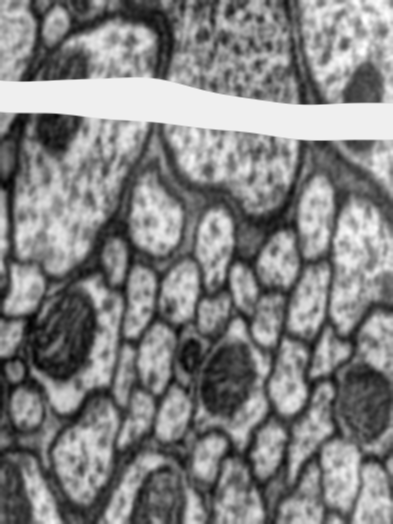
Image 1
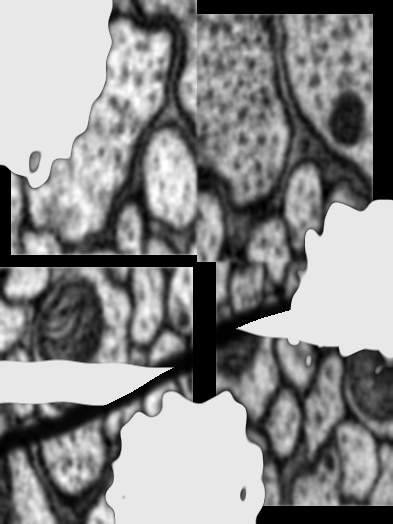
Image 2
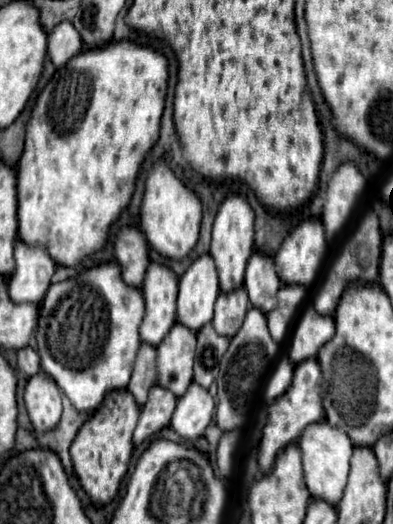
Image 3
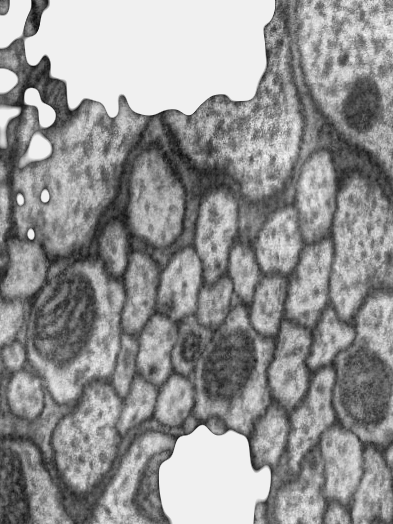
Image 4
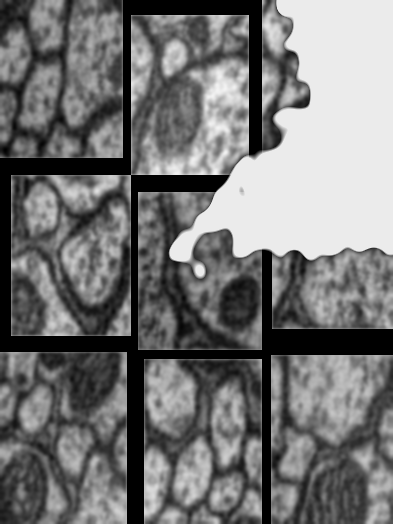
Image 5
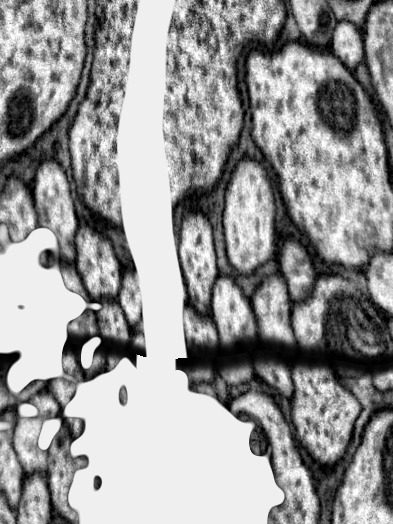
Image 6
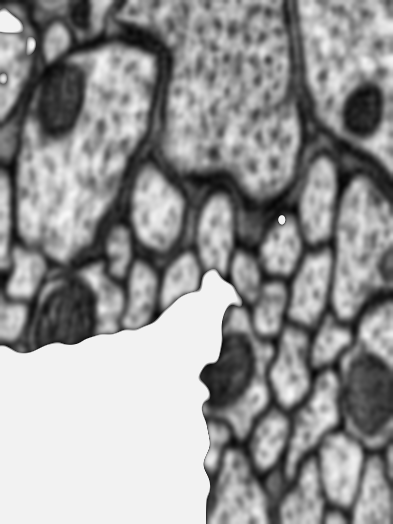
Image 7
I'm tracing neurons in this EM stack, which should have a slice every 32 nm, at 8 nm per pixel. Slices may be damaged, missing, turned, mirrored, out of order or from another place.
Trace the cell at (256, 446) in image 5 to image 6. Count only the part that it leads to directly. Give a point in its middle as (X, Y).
(134, 291)

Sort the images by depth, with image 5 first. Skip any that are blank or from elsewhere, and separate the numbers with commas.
5, 7, 3, 1, 4, 2, 6

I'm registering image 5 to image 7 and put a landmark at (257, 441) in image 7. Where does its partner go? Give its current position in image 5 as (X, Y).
(121, 443)

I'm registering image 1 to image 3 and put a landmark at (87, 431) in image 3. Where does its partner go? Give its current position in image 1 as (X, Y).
(68, 436)

